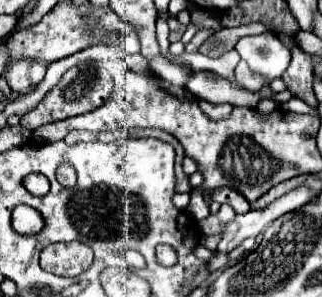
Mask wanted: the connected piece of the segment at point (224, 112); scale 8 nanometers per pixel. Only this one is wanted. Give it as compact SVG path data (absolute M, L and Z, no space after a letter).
M200 100L198 104L200 104L202 112L204 112L210 120L222 120L222 118L226 118L226 116L232 112L232 104L218 104L218 106L214 106L214 104L206 102L206 100Z

